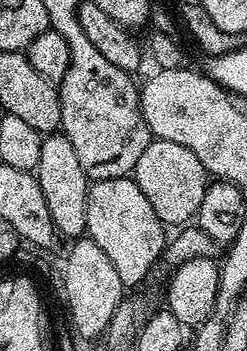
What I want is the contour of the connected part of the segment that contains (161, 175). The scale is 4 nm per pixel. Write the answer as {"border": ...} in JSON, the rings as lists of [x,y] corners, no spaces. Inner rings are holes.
{"border":[[[160,139],[150,140],[147,151],[139,155],[139,163],[135,163],[131,176],[139,191],[147,195],[147,203],[155,207],[155,215],[166,227],[181,227],[196,218],[199,203],[203,203],[205,189],[211,180],[195,151],[186,145]]]}

